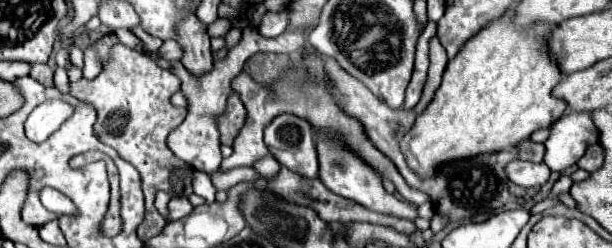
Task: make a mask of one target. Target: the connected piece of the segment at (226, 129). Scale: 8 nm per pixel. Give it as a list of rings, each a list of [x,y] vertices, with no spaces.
[[[232,94],[228,112],[224,114],[224,118],[220,118],[220,134],[222,134],[220,140],[222,140],[222,144],[232,144],[238,130],[242,128],[244,118],[246,118],[246,110],[244,110],[242,102],[240,102],[238,94]]]

